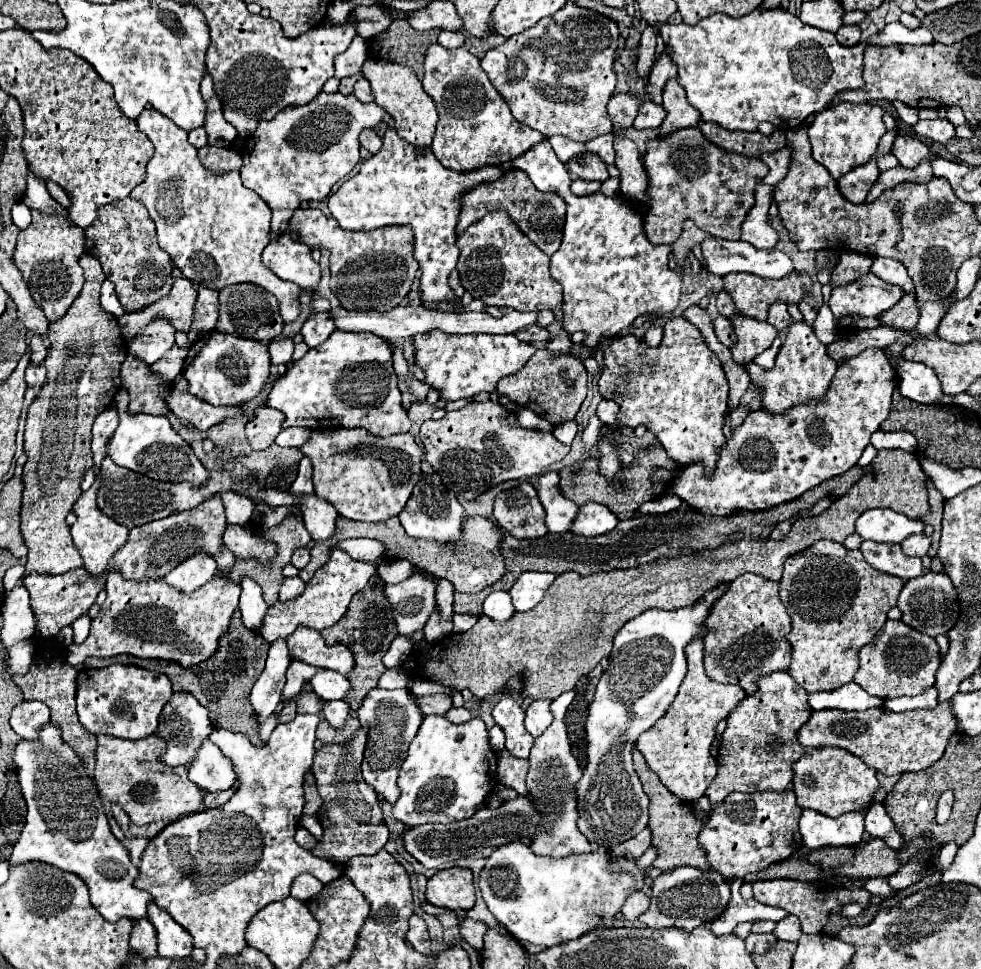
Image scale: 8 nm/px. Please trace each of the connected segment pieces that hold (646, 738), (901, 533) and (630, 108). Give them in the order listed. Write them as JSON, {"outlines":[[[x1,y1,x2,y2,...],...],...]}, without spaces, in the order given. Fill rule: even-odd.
{"outlines":[[[695,640,685,648,689,672,681,682,673,706,663,718,657,720,657,724,653,724,653,728,643,732,637,740,637,748,645,756,649,768,677,798,687,802,701,798,717,774,717,762,711,756,717,722,725,720,729,712,747,696,743,688,713,682,705,674,703,650,703,640]],[[875,508,867,510,857,520,855,530,863,540,901,544,907,536,923,534,923,528,925,524,921,520,907,518,905,514,893,512,891,508]],[[615,94,607,104,607,112,611,116,613,126,615,128,629,128,633,124,633,118,637,116,639,104,641,102,631,94]]]}

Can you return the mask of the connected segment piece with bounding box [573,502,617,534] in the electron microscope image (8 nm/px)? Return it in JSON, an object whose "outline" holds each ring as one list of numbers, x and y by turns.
{"outline":[[589,502,589,504,579,506,579,514,577,514,577,520,573,520,573,524,601,526,601,534,605,534,617,526,617,516,609,508,605,508,603,504]]}

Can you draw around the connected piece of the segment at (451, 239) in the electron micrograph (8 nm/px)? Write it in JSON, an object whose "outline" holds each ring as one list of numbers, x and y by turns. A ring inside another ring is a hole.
{"outline":[[387,130,383,136,383,148,361,162,361,170,349,178,335,194,329,196,329,210,337,224,347,230,373,230,381,226,411,226,415,238,415,260,421,270,421,302,423,306,437,310,441,302,447,302,455,312,463,310,461,298,449,288,449,272,455,268,459,250,455,246,455,226,459,216,459,194,481,184,493,182,501,176,499,166,485,166,473,172,449,172,425,148,423,156,415,154,415,146,401,140,395,130]]}

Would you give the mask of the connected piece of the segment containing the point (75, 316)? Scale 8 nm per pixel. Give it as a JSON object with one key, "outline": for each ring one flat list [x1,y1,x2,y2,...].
{"outline":[[83,254,79,258,79,264,85,272,85,286,77,300,71,304,69,312,59,320,51,324,51,336,49,336,49,352,45,358,47,368,47,382,39,396,33,400,27,412,27,426,25,426,25,454,27,462,23,466,23,504,21,504,21,536,25,540,25,546,29,550,27,564,25,564,25,576,31,572,37,574,61,574,71,568,83,566,83,560,73,546,69,524,65,522,65,516,81,496,81,482,85,478,85,472,93,468,91,458,91,426,99,412,103,412,113,402,113,394,121,388,119,380,119,368,125,360,127,344,119,334,117,318,113,314,107,314,99,306,99,288,105,280,105,274,101,270,101,264,89,256]]}

